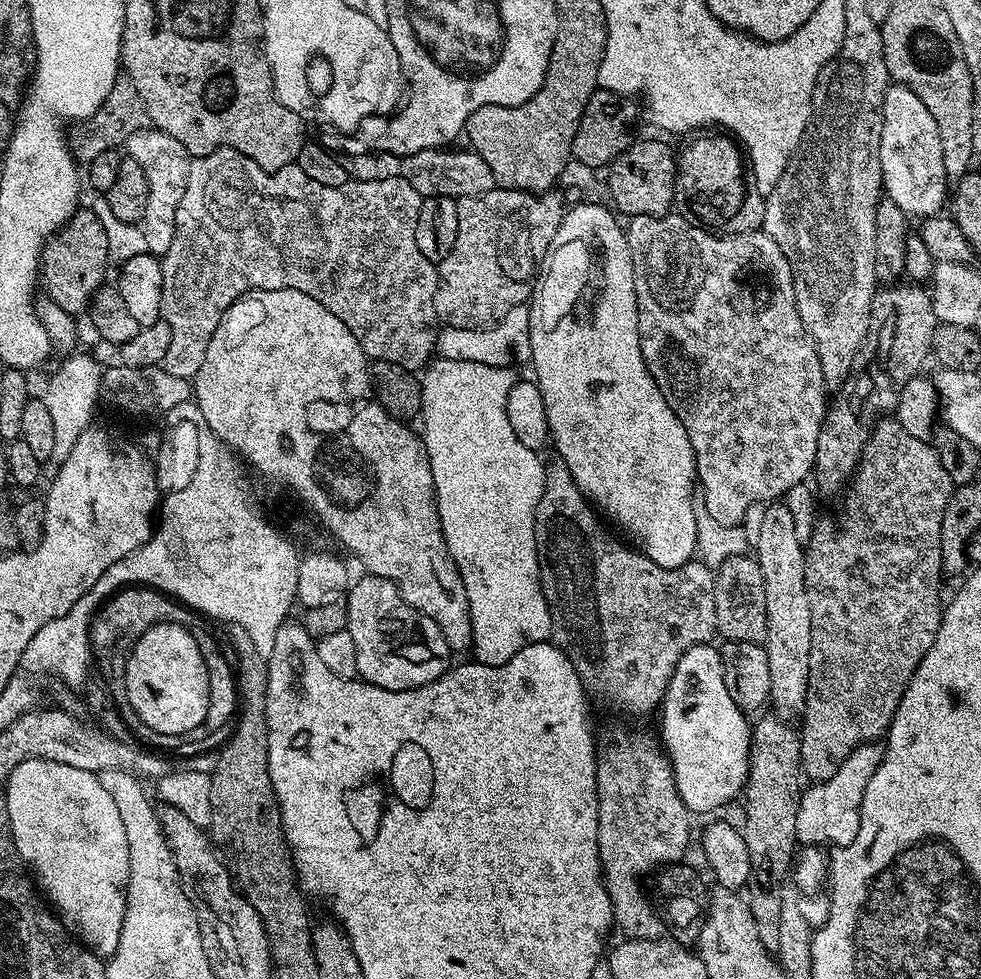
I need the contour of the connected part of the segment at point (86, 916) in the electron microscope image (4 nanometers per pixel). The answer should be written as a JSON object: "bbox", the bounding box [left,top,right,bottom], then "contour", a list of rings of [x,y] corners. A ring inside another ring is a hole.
{"bbox":[6,758,130,958],"contour":[[[42,758],[27,760],[8,775],[6,806],[10,814],[14,846],[20,859],[30,869],[47,903],[54,906],[62,917],[64,927],[85,948],[101,958],[112,956],[114,950],[118,950],[118,942],[122,938],[122,922],[126,914],[130,846],[126,846],[126,829],[122,827],[118,805],[100,784],[99,775],[66,766],[62,762],[50,762]]]}

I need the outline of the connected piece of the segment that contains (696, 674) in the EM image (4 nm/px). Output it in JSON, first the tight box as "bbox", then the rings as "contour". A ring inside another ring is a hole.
{"bbox":[659,644,752,813],"contour":[[[699,644],[686,650],[684,657],[676,663],[676,672],[670,678],[670,686],[664,695],[659,716],[659,743],[672,764],[676,789],[684,799],[689,813],[712,812],[715,808],[722,807],[727,800],[732,800],[735,796],[737,799],[743,793],[748,782],[748,747],[752,744],[750,720],[736,705],[734,698],[730,698],[730,690],[726,690],[719,647]]]}

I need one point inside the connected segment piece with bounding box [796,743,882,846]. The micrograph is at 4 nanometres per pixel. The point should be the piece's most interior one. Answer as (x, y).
(826, 815)

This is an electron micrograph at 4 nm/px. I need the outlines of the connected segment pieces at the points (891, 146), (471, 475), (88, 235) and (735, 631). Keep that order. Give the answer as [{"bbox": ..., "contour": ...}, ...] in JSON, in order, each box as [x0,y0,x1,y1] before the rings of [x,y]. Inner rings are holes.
[{"bbox":[882,82,950,218],"contour":[[[892,82],[886,90],[882,108],[882,162],[883,195],[898,202],[909,217],[927,218],[945,211],[950,200],[950,181],[946,166],[942,166],[942,138],[934,114],[926,110],[922,98],[906,86]]]},{"bbox":[419,358,552,668],"contour":[[[436,358],[431,361],[423,369],[422,375],[419,377],[420,382],[420,402],[422,405],[422,421],[424,420],[424,428],[422,427],[422,439],[426,446],[426,454],[430,458],[430,470],[434,478],[434,486],[436,487],[436,505],[438,506],[438,518],[442,526],[442,534],[444,541],[448,547],[450,558],[456,564],[458,574],[462,578],[462,582],[466,588],[466,598],[468,599],[468,609],[470,610],[470,622],[472,623],[472,647],[470,649],[471,655],[474,654],[475,663],[489,664],[495,668],[499,664],[510,662],[510,658],[514,658],[514,654],[518,654],[518,650],[522,650],[527,644],[543,644],[552,635],[552,619],[550,618],[550,610],[546,606],[546,598],[542,594],[542,586],[540,585],[540,567],[538,566],[538,554],[536,553],[536,535],[534,534],[534,522],[536,521],[536,507],[542,498],[542,490],[544,489],[544,469],[546,467],[545,461],[540,461],[541,458],[537,453],[531,452],[526,446],[522,446],[522,442],[518,442],[518,438],[514,438],[514,429],[510,427],[510,418],[506,418],[506,398],[510,394],[510,390],[514,387],[518,379],[517,373],[511,368],[495,368],[494,366],[486,366],[482,362],[458,362],[457,360],[446,360],[443,358]]]},{"bbox":[42,210,110,318],"contour":[[[77,210],[72,219],[67,220],[64,227],[49,239],[42,253],[42,288],[47,297],[62,310],[69,312],[74,318],[79,312],[87,313],[92,296],[105,283],[104,275],[108,272],[110,257],[106,230],[102,226],[99,215],[95,211]]]},{"bbox":[714,555,766,644],"contour":[[[751,555],[730,557],[715,569],[714,614],[716,631],[724,640],[763,644],[766,630],[766,586],[760,564]]]}]

